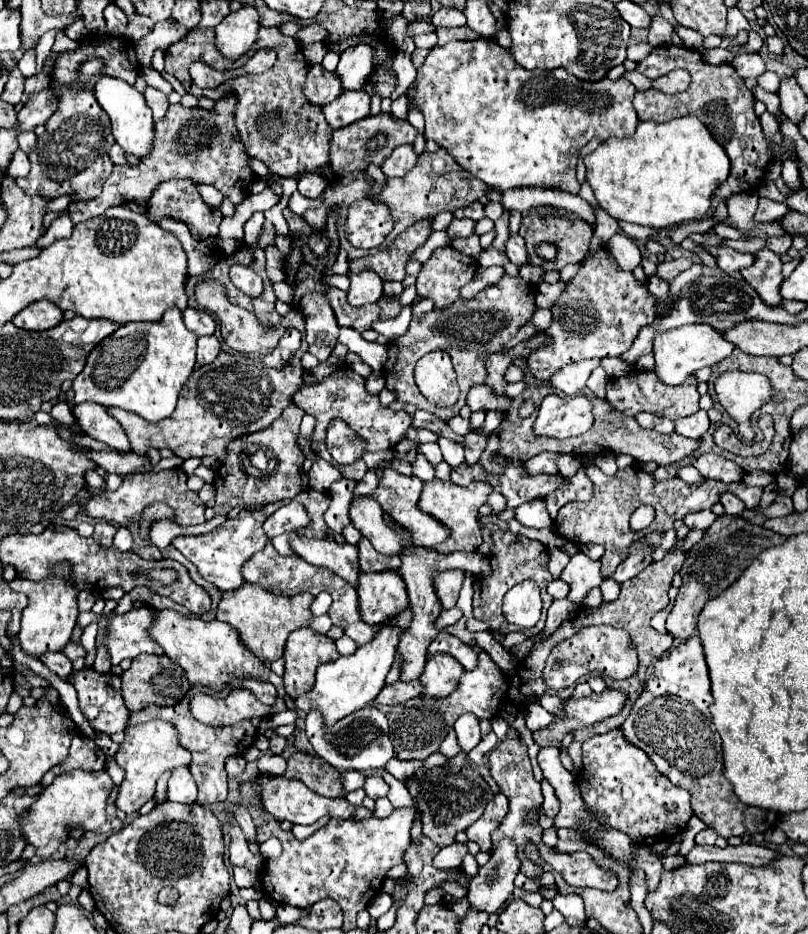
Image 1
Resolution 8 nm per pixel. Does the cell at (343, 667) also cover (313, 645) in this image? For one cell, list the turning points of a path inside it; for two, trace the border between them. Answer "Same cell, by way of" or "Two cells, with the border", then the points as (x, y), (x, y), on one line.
Two cells, with the border (295, 700), (299, 695), (304, 695), (313, 689), (317, 669), (322, 664), (337, 660), (340, 656)

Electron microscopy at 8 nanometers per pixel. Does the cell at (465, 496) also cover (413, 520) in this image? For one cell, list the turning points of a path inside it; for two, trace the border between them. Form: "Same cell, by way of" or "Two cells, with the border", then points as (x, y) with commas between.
Two cells, with the border (424, 483), (417, 503), (418, 510), (442, 523), (442, 526), (445, 526), (449, 532), (448, 539), (431, 548)

